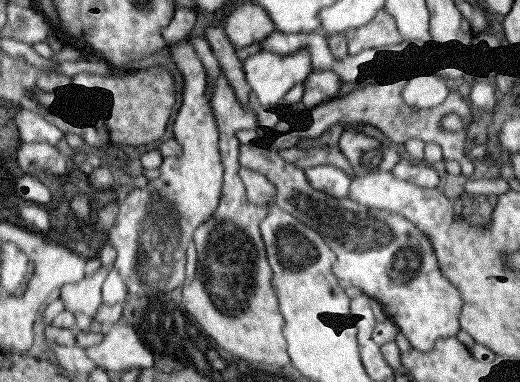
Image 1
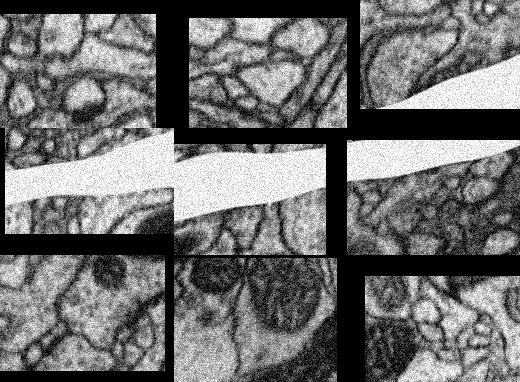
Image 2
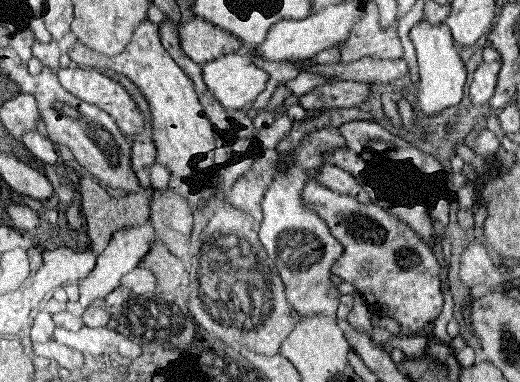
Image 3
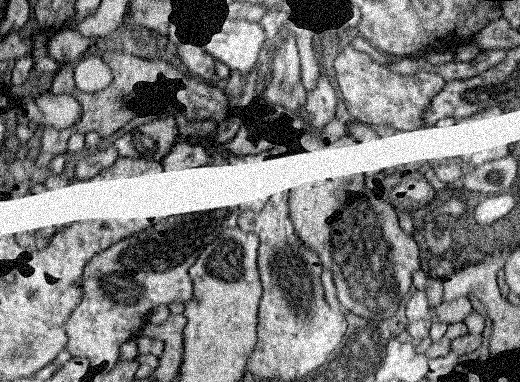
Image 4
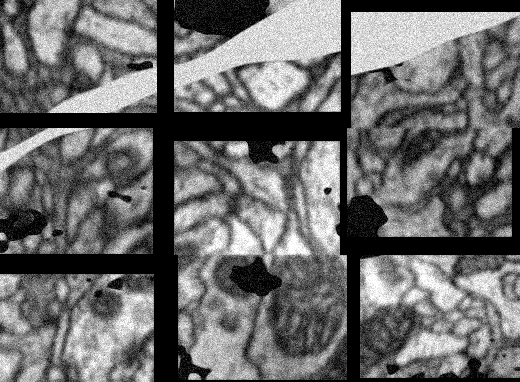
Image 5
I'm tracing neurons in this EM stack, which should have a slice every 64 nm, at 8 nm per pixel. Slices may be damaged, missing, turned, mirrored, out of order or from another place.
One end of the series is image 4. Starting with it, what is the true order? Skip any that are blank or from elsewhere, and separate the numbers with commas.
4, 1, 2, 5, 3

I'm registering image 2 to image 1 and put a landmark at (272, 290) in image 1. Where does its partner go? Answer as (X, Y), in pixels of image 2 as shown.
(243, 306)

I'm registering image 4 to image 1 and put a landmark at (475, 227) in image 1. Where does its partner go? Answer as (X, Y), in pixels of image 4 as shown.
(38, 259)

